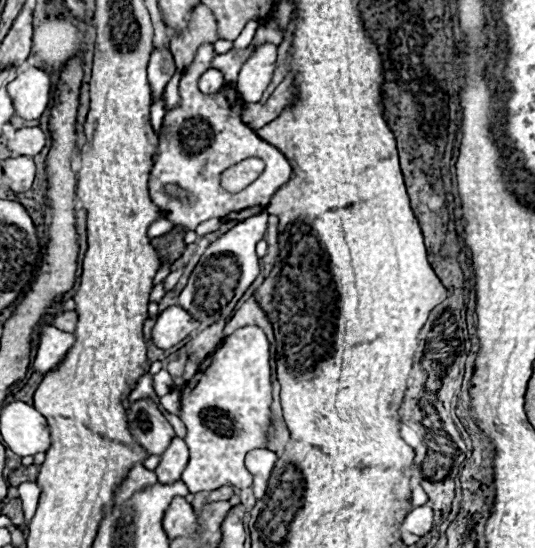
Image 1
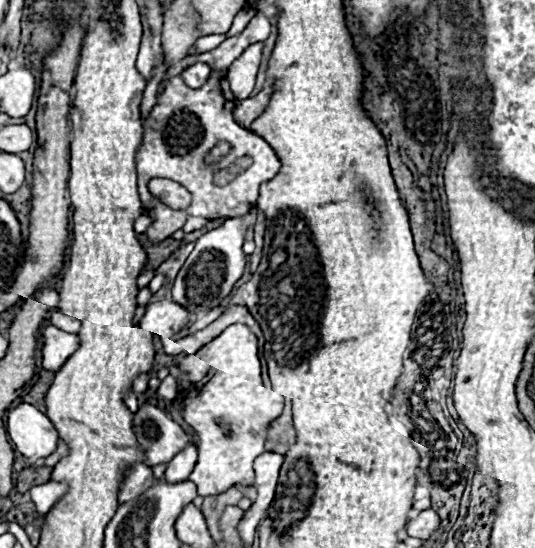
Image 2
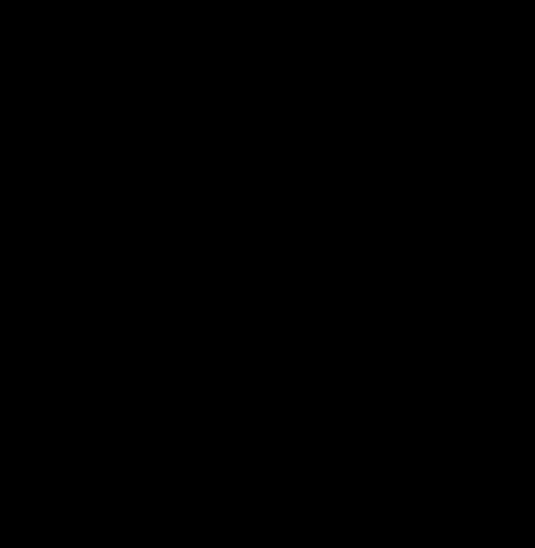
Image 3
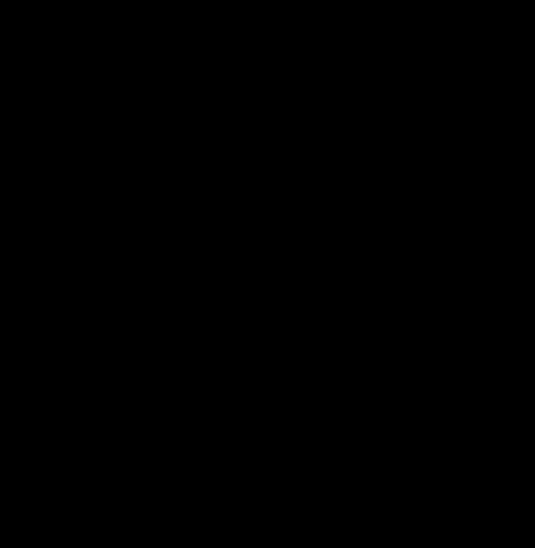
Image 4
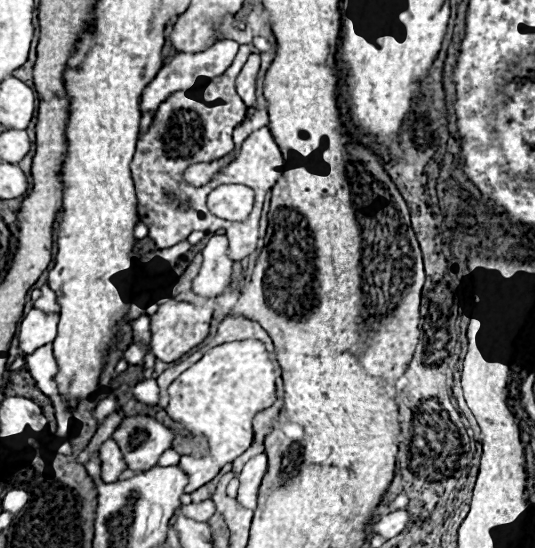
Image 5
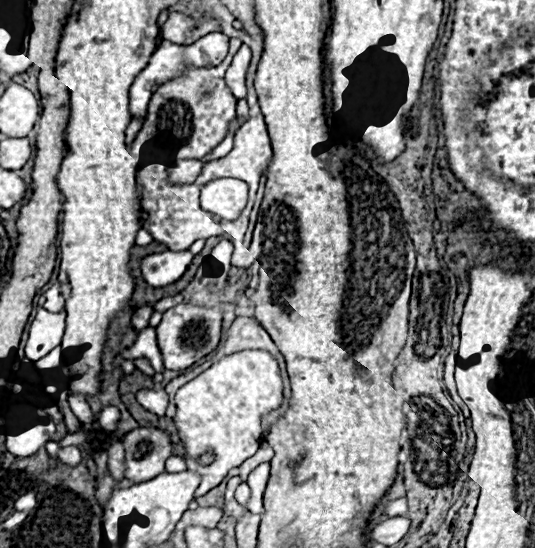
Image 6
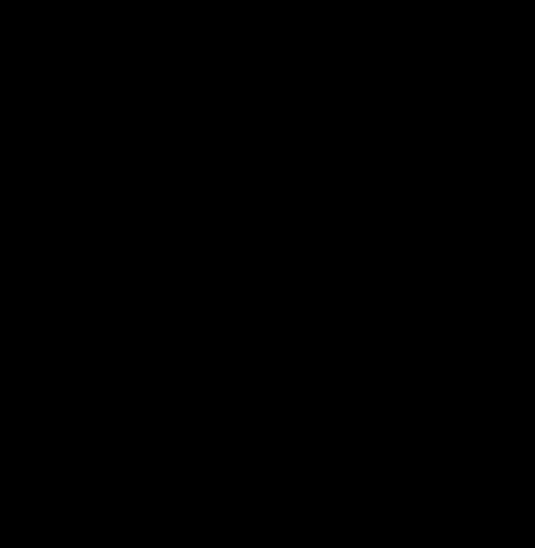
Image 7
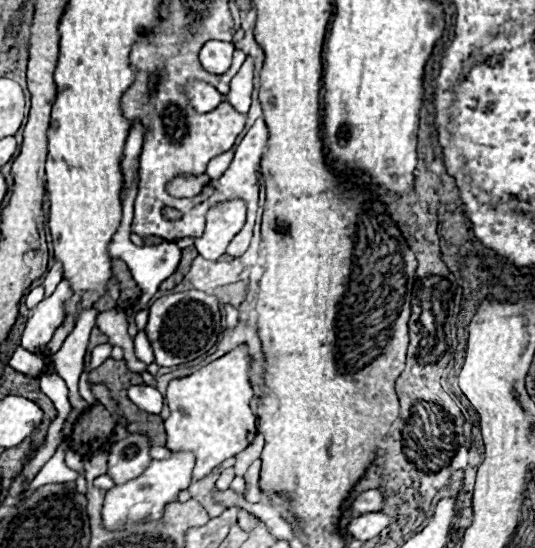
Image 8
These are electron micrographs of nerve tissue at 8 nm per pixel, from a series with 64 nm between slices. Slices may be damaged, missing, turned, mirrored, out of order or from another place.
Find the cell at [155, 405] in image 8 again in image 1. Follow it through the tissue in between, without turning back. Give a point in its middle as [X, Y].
[163, 383]

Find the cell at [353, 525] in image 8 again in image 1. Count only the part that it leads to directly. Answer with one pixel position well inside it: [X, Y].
[419, 522]

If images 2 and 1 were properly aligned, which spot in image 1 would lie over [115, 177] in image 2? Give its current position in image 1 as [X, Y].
[125, 181]

